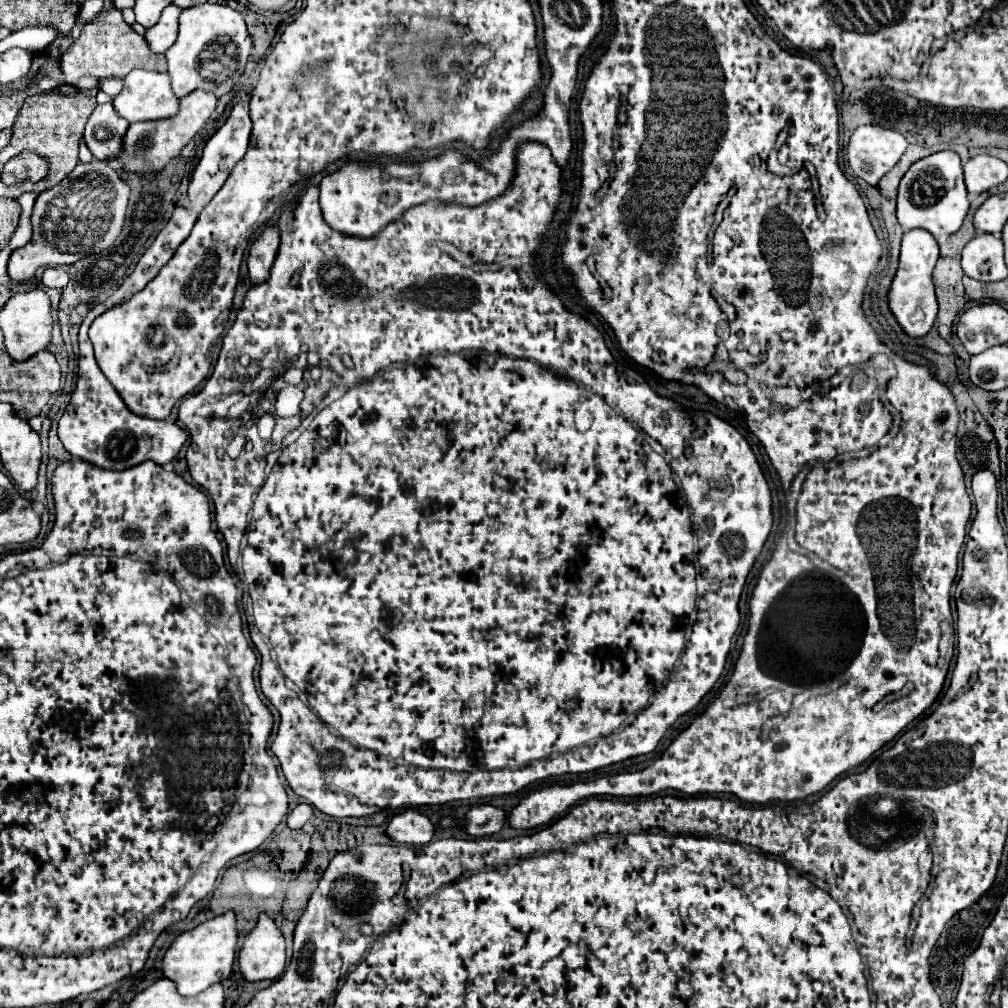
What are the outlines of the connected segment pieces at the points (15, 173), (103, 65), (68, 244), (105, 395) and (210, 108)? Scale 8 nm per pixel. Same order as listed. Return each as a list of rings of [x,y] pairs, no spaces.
[[[22,152],[18,156],[14,156],[6,166],[4,166],[4,174],[2,174],[2,182],[4,184],[18,184],[24,180],[30,182],[38,182],[42,178],[46,178],[48,174],[48,164],[42,156],[38,156],[36,152]]]
[[[116,8],[104,10],[96,22],[94,20],[86,22],[80,32],[80,38],[62,54],[62,70],[64,70],[68,84],[76,84],[76,80],[86,74],[90,74],[98,80],[108,78],[108,76],[124,78],[134,68],[166,72],[166,60],[164,60],[164,56],[158,56],[148,48],[144,36],[136,34],[124,22],[122,12]]]
[[[92,160],[90,164],[78,164],[58,186],[36,198],[32,240],[24,248],[12,252],[8,276],[16,282],[26,282],[42,266],[74,264],[84,256],[112,248],[126,220],[128,196],[130,186],[106,162]]]
[[[80,340],[78,345],[78,384],[68,410],[58,422],[58,436],[64,448],[72,456],[108,470],[126,470],[146,460],[160,466],[174,460],[186,442],[186,432],[170,420],[152,420],[130,412],[98,368],[92,348],[80,348]]]
[[[194,90],[180,100],[180,112],[174,118],[130,124],[124,136],[124,152],[116,160],[128,172],[160,172],[202,130],[202,126],[216,108],[216,100],[218,98],[214,96],[214,92]]]

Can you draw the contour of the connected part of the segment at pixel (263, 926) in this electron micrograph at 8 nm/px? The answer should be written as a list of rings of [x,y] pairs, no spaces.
[[[260,914],[258,924],[248,932],[240,952],[238,968],[244,980],[276,980],[284,972],[286,946],[280,928],[266,914]]]

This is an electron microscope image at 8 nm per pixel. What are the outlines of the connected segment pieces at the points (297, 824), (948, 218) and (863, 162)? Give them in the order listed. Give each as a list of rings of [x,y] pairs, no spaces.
[[[298,804],[286,818],[286,824],[290,830],[300,830],[308,820],[312,818],[312,806],[308,804]]]
[[[944,150],[928,158],[922,158],[910,166],[910,172],[904,174],[898,190],[898,222],[904,230],[924,228],[934,238],[950,236],[958,232],[964,216],[968,214],[970,202],[964,186],[962,164],[956,152]]]
[[[860,126],[848,142],[848,164],[856,176],[870,186],[876,186],[902,158],[906,146],[906,138],[894,130],[882,126]]]

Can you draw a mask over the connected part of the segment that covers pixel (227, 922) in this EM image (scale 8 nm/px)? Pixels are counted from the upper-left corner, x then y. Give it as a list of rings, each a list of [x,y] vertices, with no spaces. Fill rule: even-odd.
[[[226,912],[222,916],[210,918],[204,924],[182,932],[172,946],[166,950],[162,958],[162,974],[164,978],[172,980],[178,988],[178,994],[182,996],[196,996],[208,986],[222,982],[230,976],[234,956],[236,956],[236,942],[238,942],[238,932],[236,932],[236,918],[234,912]]]

